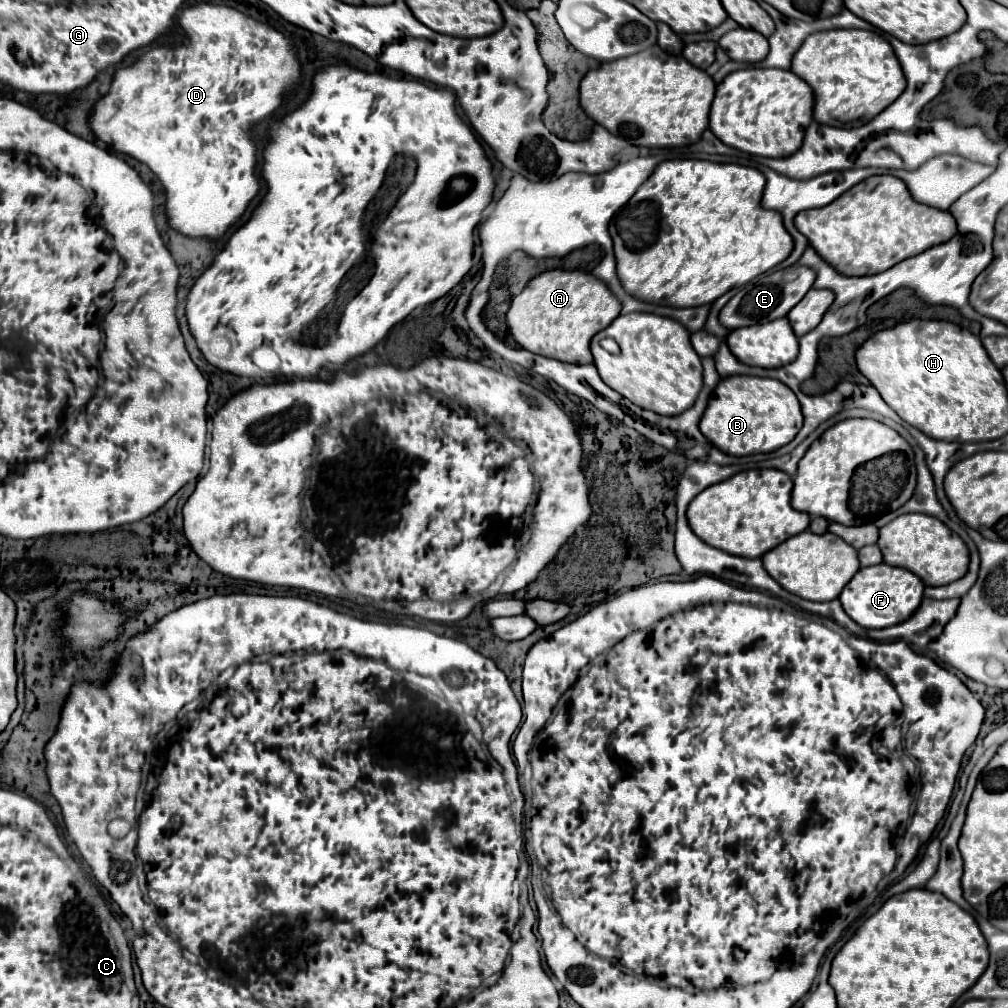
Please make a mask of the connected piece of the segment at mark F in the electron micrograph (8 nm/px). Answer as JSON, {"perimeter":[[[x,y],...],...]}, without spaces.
{"perimeter":[[[879,563],[873,567],[859,569],[857,575],[845,585],[839,595],[839,601],[845,613],[865,629],[885,629],[897,623],[903,623],[911,613],[919,607],[923,599],[923,581],[901,567],[891,567],[887,563]]]}

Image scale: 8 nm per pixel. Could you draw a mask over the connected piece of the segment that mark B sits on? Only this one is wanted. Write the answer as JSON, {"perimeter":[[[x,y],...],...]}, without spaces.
{"perimeter":[[[735,375],[721,379],[715,387],[699,429],[719,451],[743,457],[753,453],[771,453],[787,445],[799,433],[801,425],[801,405],[787,385],[767,377]]]}

